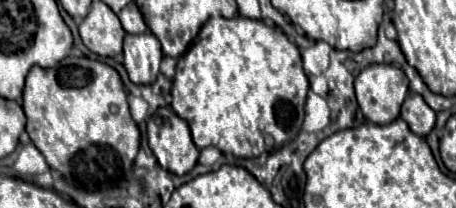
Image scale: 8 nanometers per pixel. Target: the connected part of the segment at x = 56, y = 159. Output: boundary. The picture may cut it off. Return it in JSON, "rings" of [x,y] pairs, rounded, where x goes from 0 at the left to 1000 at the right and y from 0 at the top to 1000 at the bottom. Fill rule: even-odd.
{"rings":[[[145,274],[114,332],[75,313],[57,370],[48,514],[61,572],[57,639],[66,649],[70,688],[88,716],[110,813],[145,832],[149,880],[162,880],[162,899],[184,889],[184,909],[193,918],[241,899],[246,880],[259,880],[268,861],[276,880],[294,764],[303,745],[307,625],[294,591],[294,572],[285,563],[281,476],[263,361],[241,313],[202,293],[193,274]],[[246,505],[259,514],[250,543],[246,543]]]}

